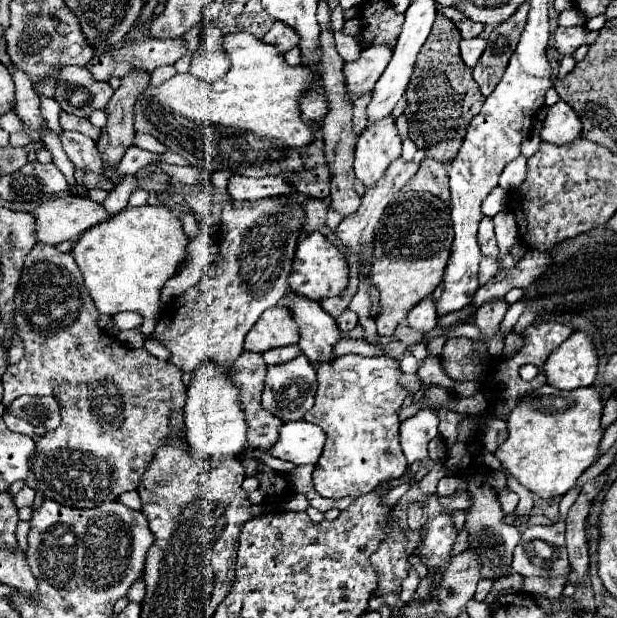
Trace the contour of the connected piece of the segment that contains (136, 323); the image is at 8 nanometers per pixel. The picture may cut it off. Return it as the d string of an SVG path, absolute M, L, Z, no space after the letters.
M120 312L116 316L112 316L116 322L116 330L132 330L132 328L140 328L142 324L142 316L138 312Z

